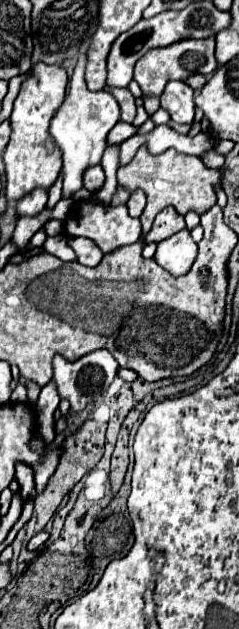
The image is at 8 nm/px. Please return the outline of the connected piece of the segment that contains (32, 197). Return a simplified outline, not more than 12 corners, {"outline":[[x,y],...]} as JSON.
{"outline":[[38,187],[18,201],[16,213],[38,215],[46,207],[48,191]]}

